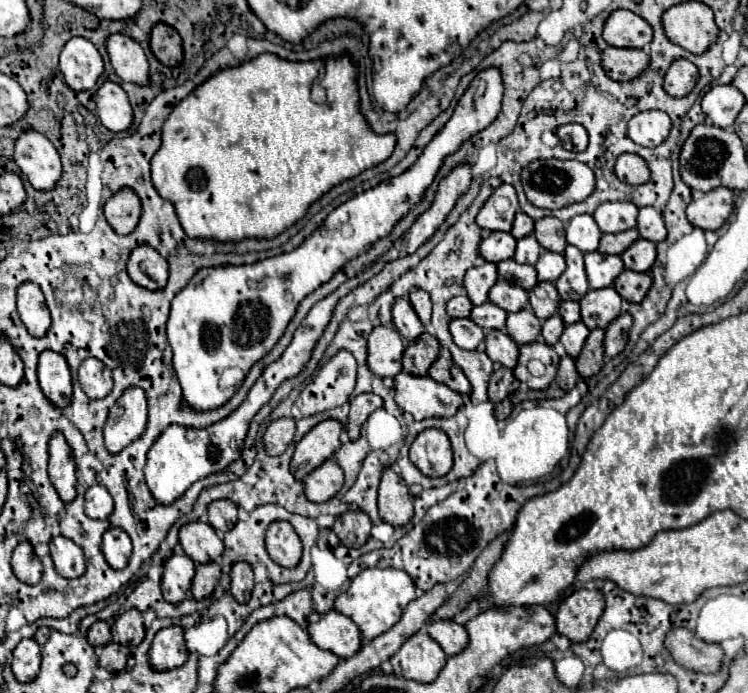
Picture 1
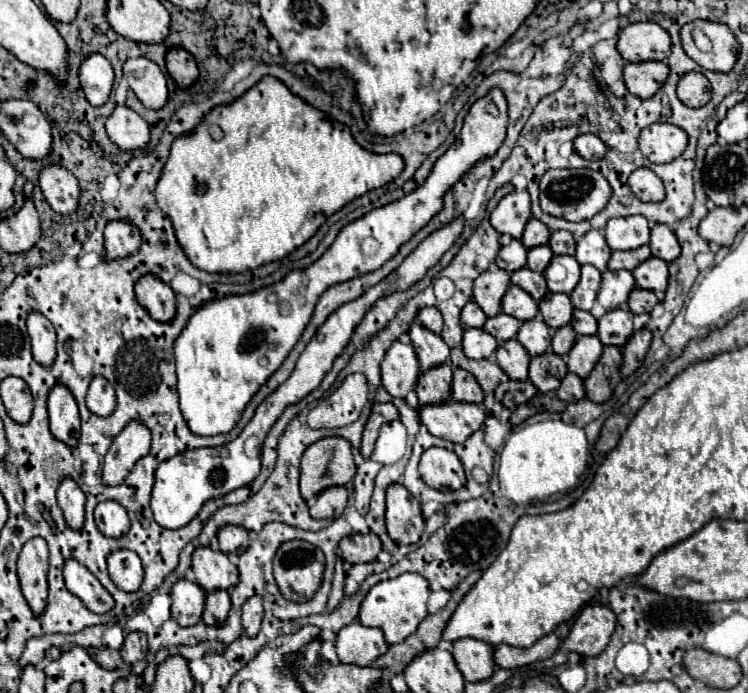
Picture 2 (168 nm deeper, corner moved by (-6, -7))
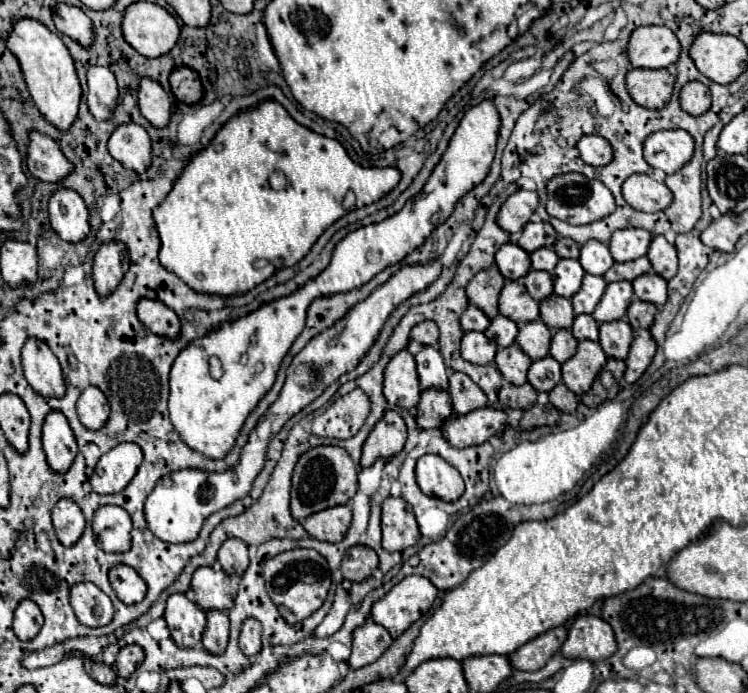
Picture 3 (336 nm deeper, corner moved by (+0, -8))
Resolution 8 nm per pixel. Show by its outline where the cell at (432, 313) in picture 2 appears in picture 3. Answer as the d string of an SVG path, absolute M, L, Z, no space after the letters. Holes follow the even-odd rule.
M423 320L423 322L415 324L413 330L411 330L411 338L417 340L419 344L431 344L431 346L435 346L437 338L439 338L437 324L433 320Z

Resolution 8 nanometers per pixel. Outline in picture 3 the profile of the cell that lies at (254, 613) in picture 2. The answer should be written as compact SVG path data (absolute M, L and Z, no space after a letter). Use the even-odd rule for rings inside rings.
M247 618L241 624L239 648L245 652L245 656L255 656L261 650L261 624L257 618Z

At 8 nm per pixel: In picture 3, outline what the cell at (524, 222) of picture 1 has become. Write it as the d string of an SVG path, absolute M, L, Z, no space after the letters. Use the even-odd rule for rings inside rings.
M527 222L517 244L531 254L537 248L551 248L555 238L557 238L557 232L549 222Z

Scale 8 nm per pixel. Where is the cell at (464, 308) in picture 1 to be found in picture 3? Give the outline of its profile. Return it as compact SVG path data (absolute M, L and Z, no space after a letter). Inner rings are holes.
M469 304L467 310L465 310L463 316L461 316L461 328L463 328L465 332L469 332L469 330L479 330L479 332L483 332L489 322L491 322L491 320L489 320L479 308L475 308L473 304Z

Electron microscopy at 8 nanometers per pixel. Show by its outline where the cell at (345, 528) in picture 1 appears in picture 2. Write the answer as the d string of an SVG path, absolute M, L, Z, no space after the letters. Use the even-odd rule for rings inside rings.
M353 533L341 541L339 549L341 549L341 559L351 565L371 563L381 553L381 541L373 533L369 533L369 535Z

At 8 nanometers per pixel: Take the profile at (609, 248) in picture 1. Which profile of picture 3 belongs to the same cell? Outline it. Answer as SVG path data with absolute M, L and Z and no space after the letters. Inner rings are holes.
M641 256L637 260L631 260L631 262L615 262L605 274L603 278L607 282L615 282L615 280L635 280L637 276L645 274L645 272L651 272L651 262L647 256Z

